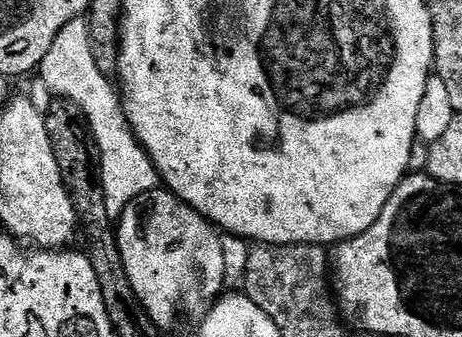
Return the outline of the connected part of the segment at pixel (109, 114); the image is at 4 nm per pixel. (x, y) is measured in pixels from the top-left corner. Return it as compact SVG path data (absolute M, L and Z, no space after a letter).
M84 18L63 25L51 49L47 49L47 57L43 57L39 68L40 75L41 79L30 85L27 91L28 99L41 114L49 111L54 96L71 100L75 105L79 105L81 111L87 113L93 139L97 142L99 158L102 164L105 164L101 169L105 208L110 217L120 216L121 209L132 199L158 186L159 176L153 162L149 160L149 154L129 130L118 88L107 77L103 77L103 73L99 73L99 65L95 65L95 57L91 57L89 24Z

